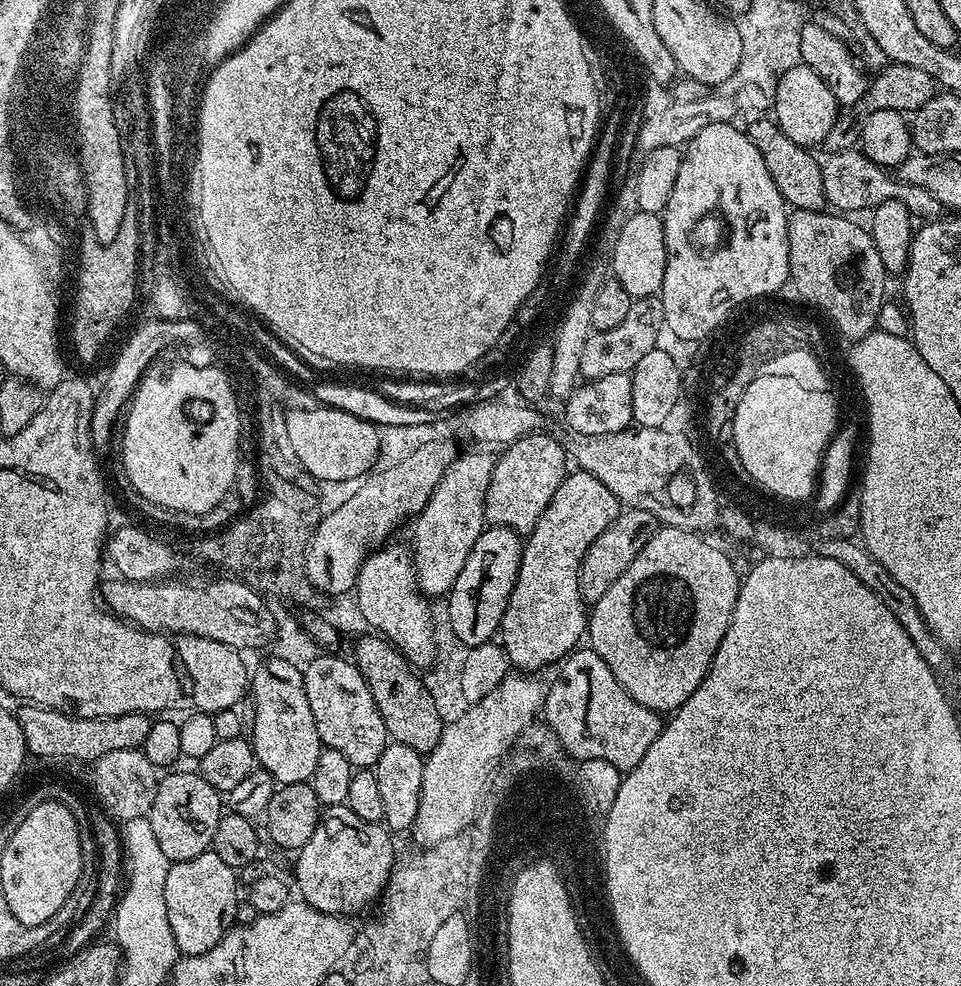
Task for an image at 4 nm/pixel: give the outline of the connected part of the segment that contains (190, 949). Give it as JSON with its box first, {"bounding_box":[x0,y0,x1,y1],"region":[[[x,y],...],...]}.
{"bounding_box":[164,850,237,957],"region":[[[211,850],[198,854],[198,858],[175,861],[169,867],[164,891],[166,918],[170,918],[170,930],[181,957],[206,954],[237,923],[236,876],[237,869],[226,866]]]}

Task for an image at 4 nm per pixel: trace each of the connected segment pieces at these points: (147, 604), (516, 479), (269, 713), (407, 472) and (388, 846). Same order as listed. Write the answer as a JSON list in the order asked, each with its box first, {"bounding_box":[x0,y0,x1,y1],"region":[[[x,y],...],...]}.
[{"bounding_box":[100,578,276,651],"region":[[[223,578],[224,580],[202,584],[174,582],[175,580],[138,583],[135,580],[115,579],[110,581],[107,579],[101,583],[100,598],[103,605],[113,615],[149,632],[210,638],[237,651],[244,648],[262,650],[264,646],[269,647],[276,639],[274,610],[268,608],[266,604],[268,602],[261,593],[235,578]]]},{"bounding_box":[485,434,566,532],"region":[[[529,434],[509,444],[495,457],[493,476],[485,494],[485,521],[497,528],[513,528],[516,532],[531,532],[538,518],[550,506],[554,490],[564,480],[566,453],[559,439]]]},{"bounding_box":[250,654,322,785],"region":[[[273,654],[261,659],[257,672],[250,676],[250,698],[256,704],[256,717],[254,730],[250,733],[250,743],[256,751],[257,765],[261,769],[264,767],[276,779],[277,785],[311,781],[322,745],[318,726],[314,722],[314,714],[310,714],[310,702],[306,702],[303,671]]]},{"bounding_box":[304,438,458,598],"region":[[[444,438],[427,442],[414,454],[402,458],[396,466],[380,468],[363,477],[333,512],[325,511],[304,552],[306,574],[313,589],[317,593],[325,592],[328,598],[351,593],[360,567],[370,553],[387,545],[388,535],[403,520],[411,521],[427,506],[432,491],[457,455],[458,449]]]},{"bounding_box":[296,804,394,916],"region":[[[333,804],[323,809],[320,825],[310,834],[310,842],[298,849],[296,884],[303,903],[332,916],[360,912],[367,904],[385,895],[392,864],[394,840],[383,823],[371,824],[358,818],[347,804]]]}]

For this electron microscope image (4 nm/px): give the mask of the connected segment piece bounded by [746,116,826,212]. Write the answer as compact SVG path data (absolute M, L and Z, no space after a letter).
M768 116L757 117L751 126L747 127L747 133L759 153L763 155L763 161L766 162L766 168L770 176L774 179L774 184L778 186L787 205L795 209L821 211L825 207L826 199L824 197L824 169L819 162L812 156L813 151L796 144L782 133L777 126L775 119Z

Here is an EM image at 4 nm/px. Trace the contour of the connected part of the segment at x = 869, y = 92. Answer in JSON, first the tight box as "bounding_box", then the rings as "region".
{"bounding_box":[822,62,936,154],"region":[[[890,62],[875,73],[872,79],[867,83],[862,98],[837,115],[834,126],[830,128],[830,133],[826,134],[822,145],[827,153],[834,154],[855,149],[859,145],[867,119],[875,111],[890,109],[910,114],[925,105],[936,94],[936,81],[933,77],[926,74],[924,70],[915,69],[914,66]]]}

